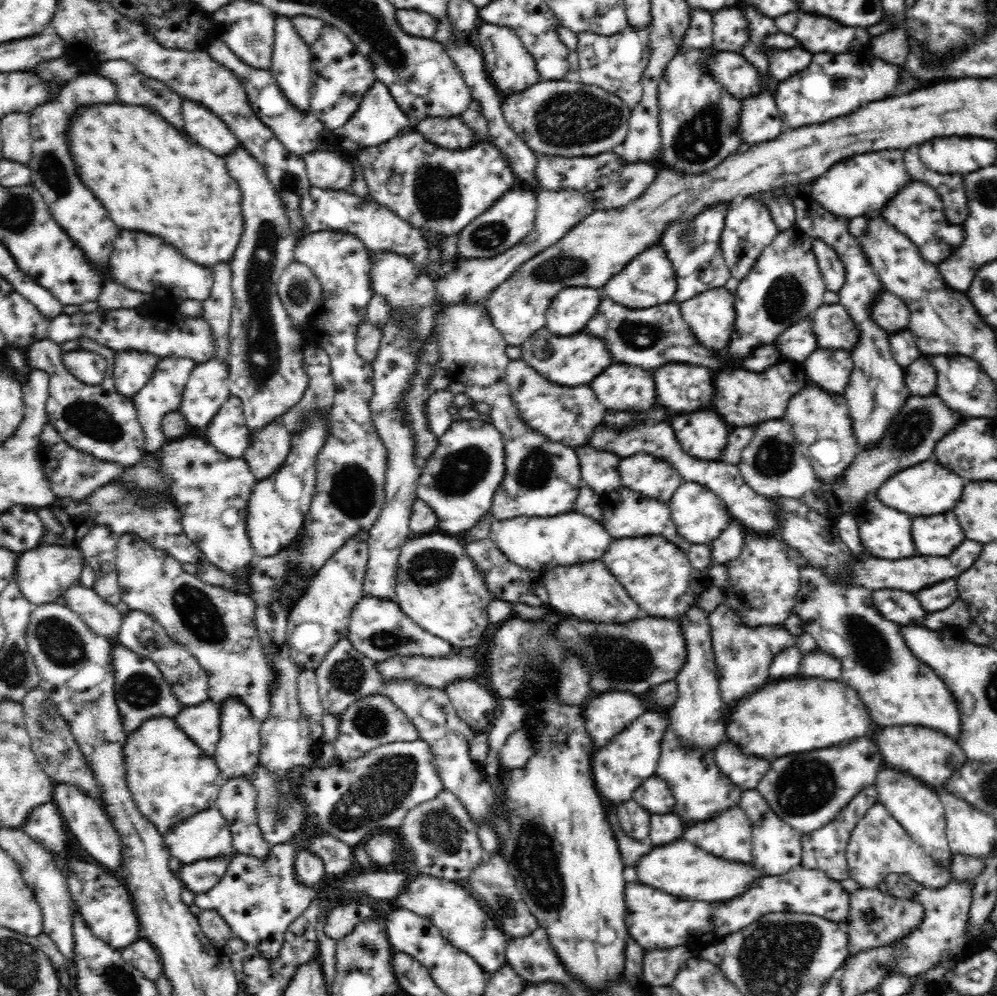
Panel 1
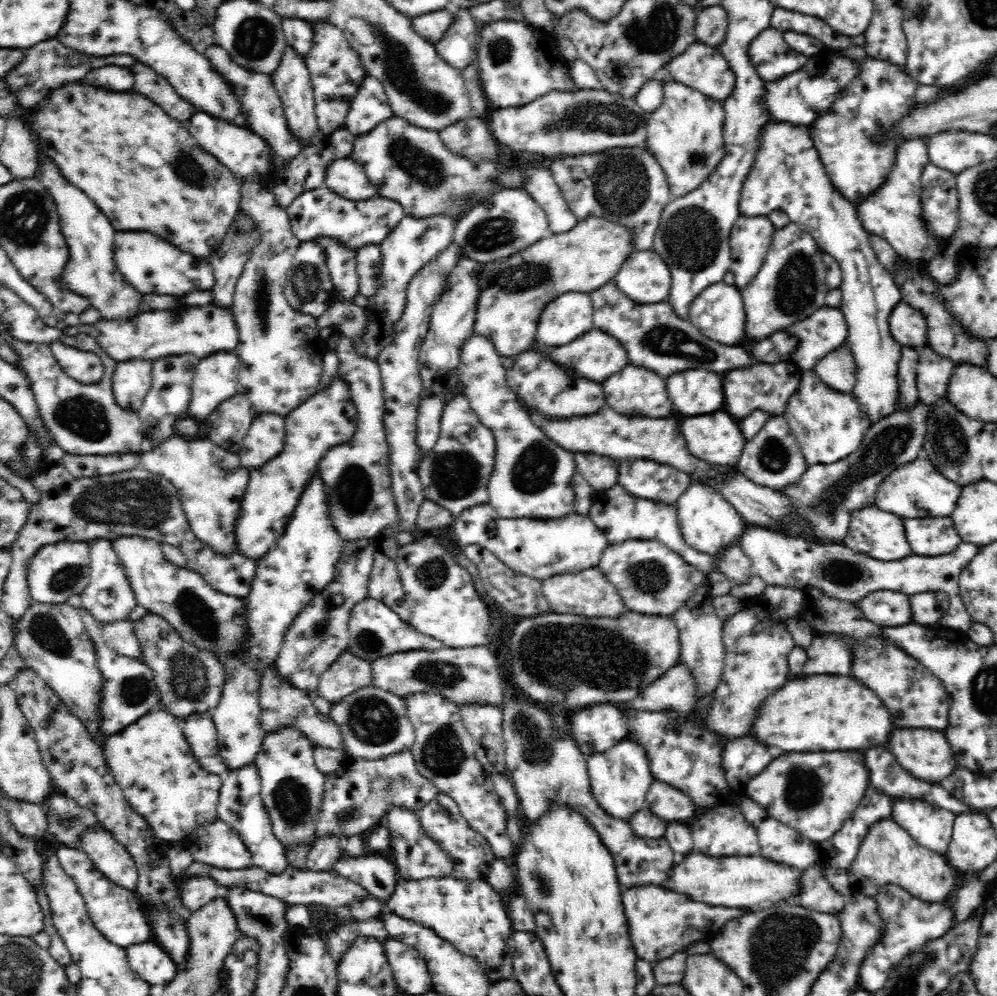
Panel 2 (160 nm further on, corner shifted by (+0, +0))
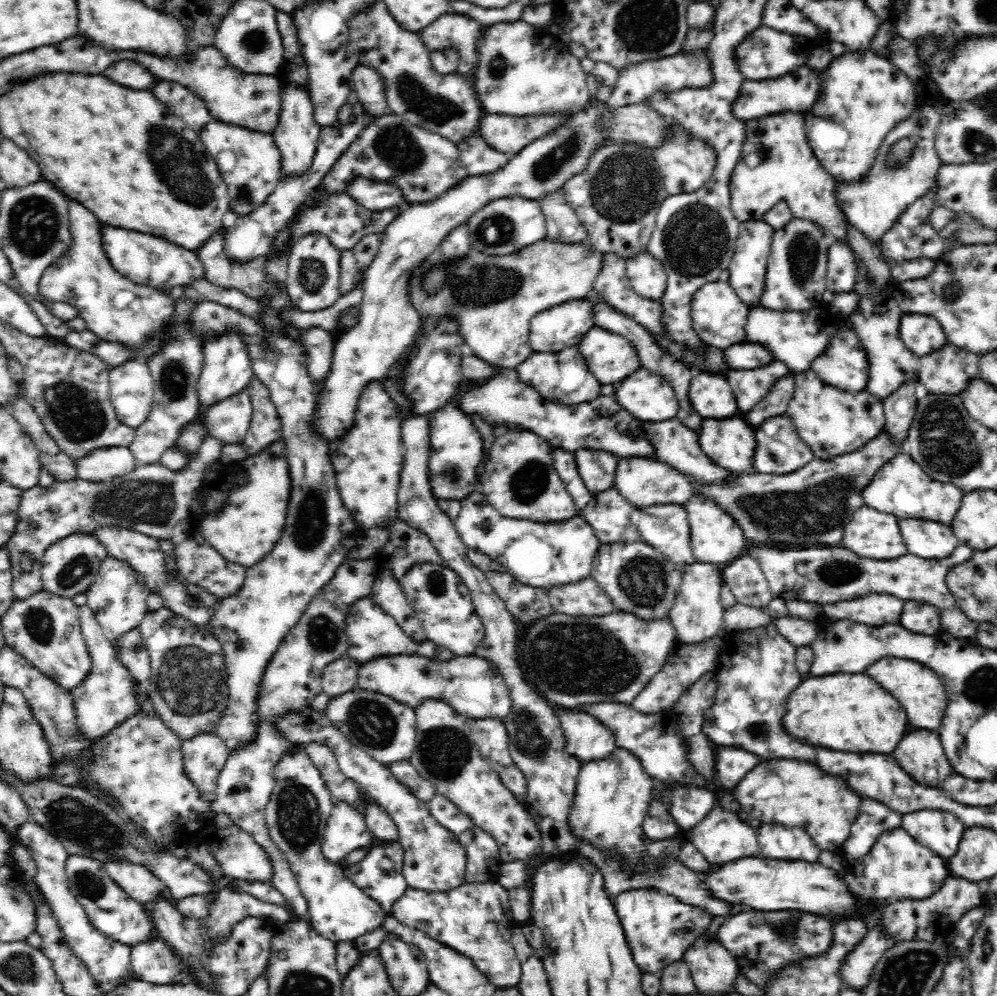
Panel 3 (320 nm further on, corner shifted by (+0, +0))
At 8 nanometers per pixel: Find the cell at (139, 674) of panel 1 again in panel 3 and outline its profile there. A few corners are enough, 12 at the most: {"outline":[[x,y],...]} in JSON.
{"outline":[[82,606],[88,676],[70,690],[76,733],[94,740],[138,712],[137,682]]}

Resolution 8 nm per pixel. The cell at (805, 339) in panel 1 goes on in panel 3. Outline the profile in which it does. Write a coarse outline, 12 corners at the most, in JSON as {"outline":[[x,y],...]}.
{"outline":[[734,344],[726,371],[763,368],[774,361],[762,344]]}

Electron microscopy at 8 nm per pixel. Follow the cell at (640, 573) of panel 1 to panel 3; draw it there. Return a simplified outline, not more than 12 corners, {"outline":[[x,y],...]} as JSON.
{"outline":[[642,541],[601,543],[591,577],[615,610],[668,618],[680,565]]}

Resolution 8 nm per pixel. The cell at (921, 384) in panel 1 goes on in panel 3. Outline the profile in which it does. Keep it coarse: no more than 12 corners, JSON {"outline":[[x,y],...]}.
{"outline":[[947,344],[921,358],[931,394],[964,394],[980,355]]}

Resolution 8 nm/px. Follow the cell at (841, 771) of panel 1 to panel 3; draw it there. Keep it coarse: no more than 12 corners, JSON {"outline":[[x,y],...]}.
{"outline":[[760,762],[731,789],[762,824],[846,843],[862,804],[842,777]]}

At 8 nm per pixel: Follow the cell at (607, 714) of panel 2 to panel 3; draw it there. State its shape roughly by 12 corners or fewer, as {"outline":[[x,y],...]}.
{"outline":[[582,710],[556,712],[564,751],[582,762],[616,748],[602,721]]}

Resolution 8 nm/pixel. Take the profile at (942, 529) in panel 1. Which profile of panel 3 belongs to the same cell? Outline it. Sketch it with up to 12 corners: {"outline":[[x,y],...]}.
{"outline":[[898,520],[908,552],[945,559],[959,545],[950,525]]}

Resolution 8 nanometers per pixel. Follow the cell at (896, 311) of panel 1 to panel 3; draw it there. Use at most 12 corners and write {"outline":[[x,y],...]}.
{"outline":[[903,314],[900,337],[920,358],[949,344],[938,320]]}

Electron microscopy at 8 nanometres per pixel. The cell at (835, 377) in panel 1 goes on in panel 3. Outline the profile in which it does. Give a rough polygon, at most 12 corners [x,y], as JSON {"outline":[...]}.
{"outline":[[843,323],[811,369],[842,391],[867,390],[870,361]]}

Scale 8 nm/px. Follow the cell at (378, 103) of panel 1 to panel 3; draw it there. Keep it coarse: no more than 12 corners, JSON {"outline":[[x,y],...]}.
{"outline":[[358,62],[352,89],[372,119],[388,114],[377,70]]}

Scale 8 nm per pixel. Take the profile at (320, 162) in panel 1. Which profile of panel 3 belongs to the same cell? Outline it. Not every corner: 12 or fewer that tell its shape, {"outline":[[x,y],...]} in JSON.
{"outline":[[358,177],[347,192],[372,211],[409,204],[394,181]]}

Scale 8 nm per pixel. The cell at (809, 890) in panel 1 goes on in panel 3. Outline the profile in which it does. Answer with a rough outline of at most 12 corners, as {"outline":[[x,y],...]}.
{"outline":[[656,889],[610,898],[642,973],[660,973],[714,916]]}

